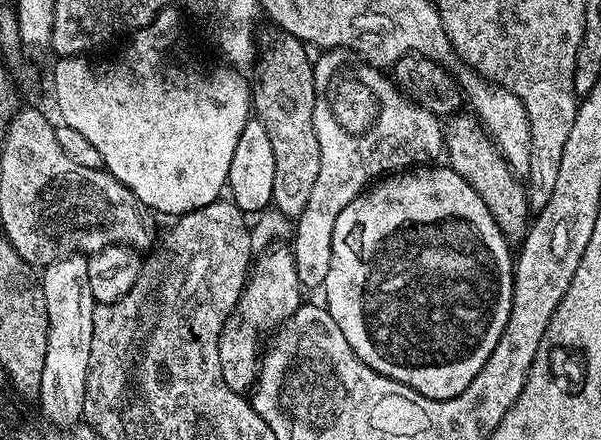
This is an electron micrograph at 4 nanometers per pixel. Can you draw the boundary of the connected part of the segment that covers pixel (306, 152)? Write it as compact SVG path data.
M281 32L275 35L257 63L258 83L255 81L252 86L252 110L256 120L268 131L272 157L276 160L276 173L272 179L273 207L287 220L297 220L300 212L304 212L304 204L308 204L316 176L320 176L320 140L316 140L314 131L314 62L306 43L296 36Z

